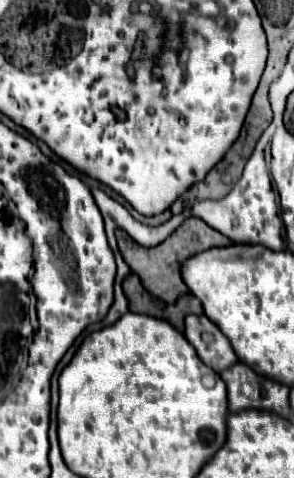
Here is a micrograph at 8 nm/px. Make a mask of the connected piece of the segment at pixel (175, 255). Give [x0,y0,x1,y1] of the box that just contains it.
[117,218,233,304]

